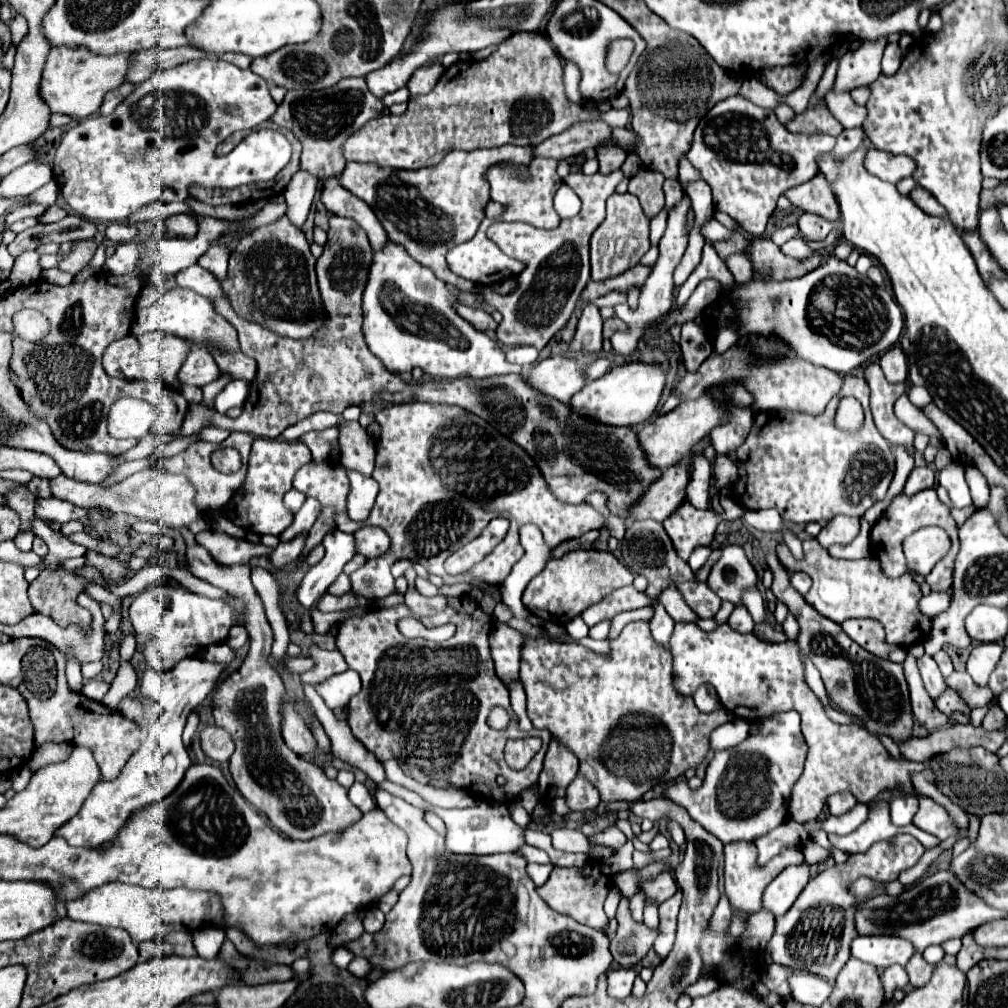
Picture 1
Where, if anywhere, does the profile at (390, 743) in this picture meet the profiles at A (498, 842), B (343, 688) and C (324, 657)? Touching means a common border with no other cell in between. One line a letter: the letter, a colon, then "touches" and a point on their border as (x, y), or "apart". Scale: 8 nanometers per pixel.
A: touches (495, 802)
B: touches (361, 684)
C: touches (343, 657)

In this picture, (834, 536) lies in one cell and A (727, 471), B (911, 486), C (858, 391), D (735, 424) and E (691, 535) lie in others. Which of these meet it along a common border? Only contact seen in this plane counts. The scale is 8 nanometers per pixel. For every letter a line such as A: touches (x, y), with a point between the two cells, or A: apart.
A: apart
B: apart
C: touches (841, 515)
D: apart
E: apart

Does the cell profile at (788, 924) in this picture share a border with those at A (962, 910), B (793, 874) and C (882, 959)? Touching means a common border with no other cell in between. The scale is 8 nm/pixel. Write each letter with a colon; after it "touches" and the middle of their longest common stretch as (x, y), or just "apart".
A: touches (861, 903)
B: touches (794, 901)
C: touches (850, 945)

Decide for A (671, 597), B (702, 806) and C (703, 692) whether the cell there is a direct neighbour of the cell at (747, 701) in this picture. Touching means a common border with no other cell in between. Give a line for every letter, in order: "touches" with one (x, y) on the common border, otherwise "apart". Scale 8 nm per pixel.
A: touches (685, 621)
B: touches (805, 754)
C: touches (714, 690)

